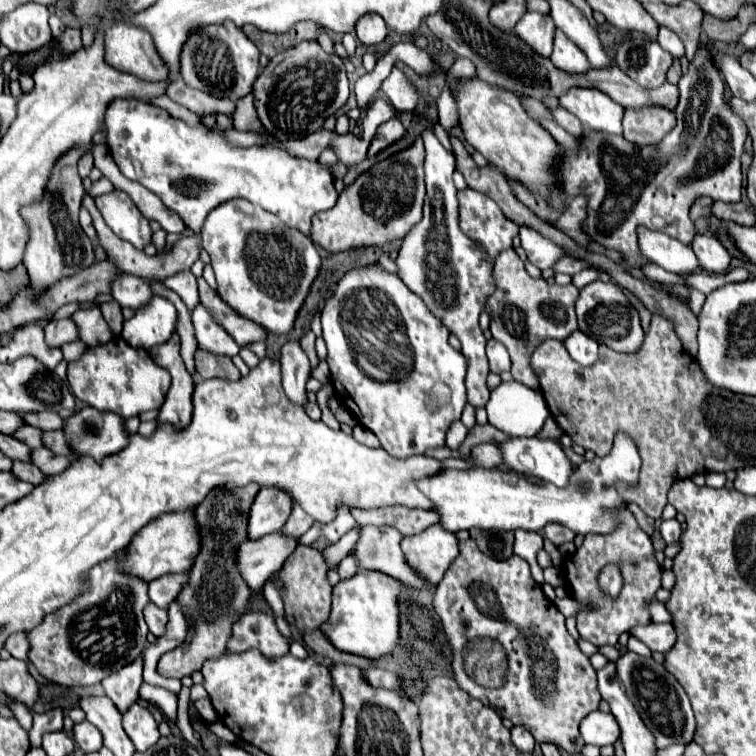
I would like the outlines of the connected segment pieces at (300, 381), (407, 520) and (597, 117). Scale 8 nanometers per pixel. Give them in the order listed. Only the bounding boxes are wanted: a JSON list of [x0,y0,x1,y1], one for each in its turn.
[[282,342,310,406],[352,506,440,536],[560,88,624,134]]

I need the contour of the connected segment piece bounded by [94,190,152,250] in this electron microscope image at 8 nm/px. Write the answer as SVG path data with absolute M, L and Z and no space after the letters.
M114 190L110 194L98 196L94 202L104 222L118 238L130 242L138 250L150 244L152 230L148 226L148 220L142 216L142 212L126 192Z

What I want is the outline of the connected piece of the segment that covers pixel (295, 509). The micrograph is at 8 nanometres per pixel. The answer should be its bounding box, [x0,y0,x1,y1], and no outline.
[280,504,314,538]

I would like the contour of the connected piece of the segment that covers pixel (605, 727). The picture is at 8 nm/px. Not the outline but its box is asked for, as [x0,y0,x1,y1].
[580,710,620,746]

